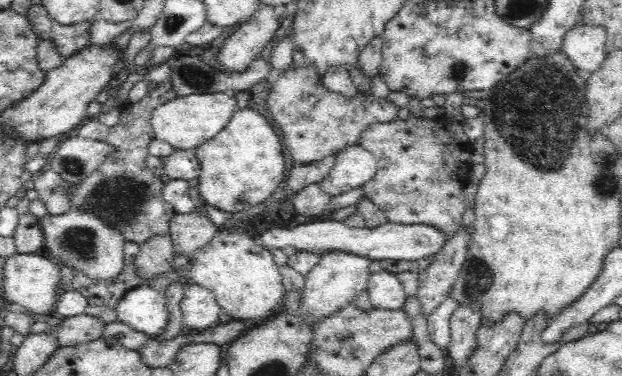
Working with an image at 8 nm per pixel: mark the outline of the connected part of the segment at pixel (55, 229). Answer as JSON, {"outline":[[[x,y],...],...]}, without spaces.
{"outline":[[[72,208],[68,213],[53,216],[47,213],[38,219],[44,234],[47,257],[65,260],[74,270],[84,272],[91,280],[113,280],[123,268],[123,235],[90,208]]]}

